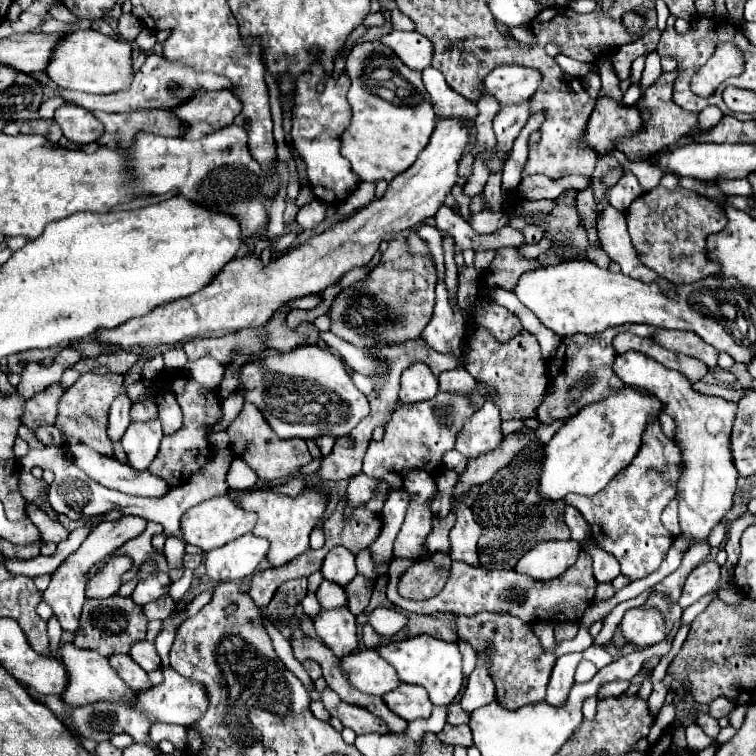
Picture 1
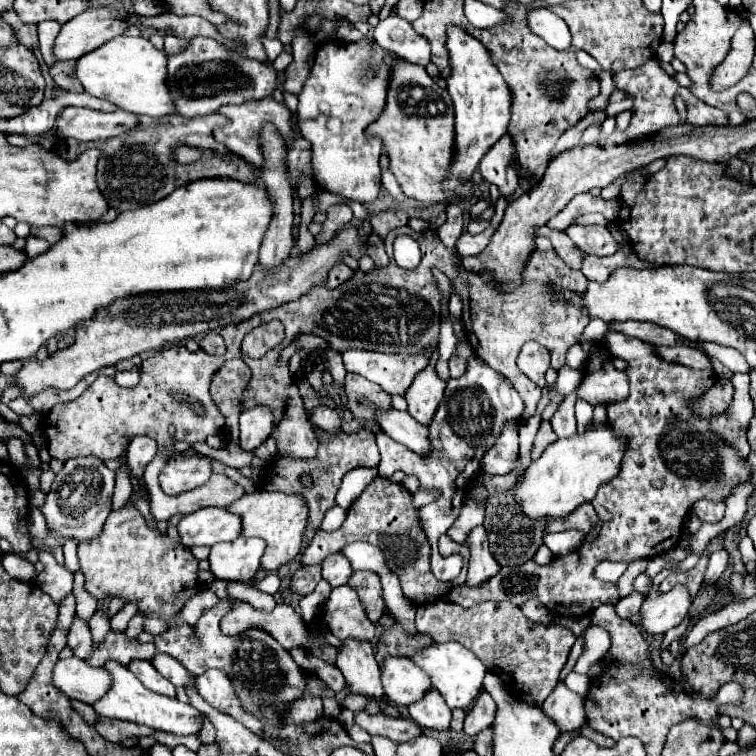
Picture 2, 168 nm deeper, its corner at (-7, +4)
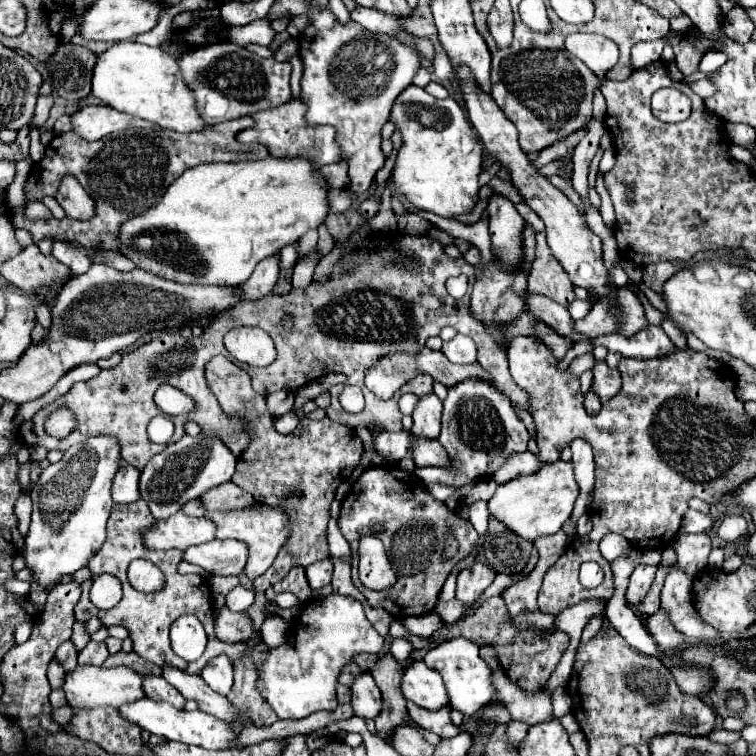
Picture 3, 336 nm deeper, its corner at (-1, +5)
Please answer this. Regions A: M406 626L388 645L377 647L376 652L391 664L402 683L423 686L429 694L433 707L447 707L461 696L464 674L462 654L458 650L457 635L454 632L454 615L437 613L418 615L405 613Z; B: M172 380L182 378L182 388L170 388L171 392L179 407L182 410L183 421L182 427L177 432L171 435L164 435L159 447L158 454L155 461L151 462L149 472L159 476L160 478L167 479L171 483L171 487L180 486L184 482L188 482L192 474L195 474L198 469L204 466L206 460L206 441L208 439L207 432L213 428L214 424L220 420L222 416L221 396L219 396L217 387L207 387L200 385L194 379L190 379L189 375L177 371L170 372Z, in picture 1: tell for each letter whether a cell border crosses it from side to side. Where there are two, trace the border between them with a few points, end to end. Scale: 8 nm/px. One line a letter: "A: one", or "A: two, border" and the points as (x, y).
A: two, border (395, 639), (427, 634), (437, 639), (456, 643)
B: one

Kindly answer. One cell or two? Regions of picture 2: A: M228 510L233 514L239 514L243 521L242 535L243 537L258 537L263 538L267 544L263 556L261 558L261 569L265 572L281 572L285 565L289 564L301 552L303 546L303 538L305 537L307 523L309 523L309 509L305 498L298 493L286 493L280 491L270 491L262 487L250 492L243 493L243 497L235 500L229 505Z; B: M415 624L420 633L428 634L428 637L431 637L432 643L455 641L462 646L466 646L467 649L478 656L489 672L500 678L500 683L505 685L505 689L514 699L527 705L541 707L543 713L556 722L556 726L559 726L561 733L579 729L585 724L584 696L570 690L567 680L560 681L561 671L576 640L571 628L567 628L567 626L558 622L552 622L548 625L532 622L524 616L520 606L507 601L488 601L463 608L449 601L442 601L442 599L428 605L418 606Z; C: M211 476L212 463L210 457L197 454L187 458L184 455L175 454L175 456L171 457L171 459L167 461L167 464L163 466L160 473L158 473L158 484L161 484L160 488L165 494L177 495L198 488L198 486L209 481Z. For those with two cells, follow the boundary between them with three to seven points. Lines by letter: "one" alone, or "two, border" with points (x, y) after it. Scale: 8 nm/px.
A: one
B: two, border (560, 681), (542, 702), (542, 706)
C: one

